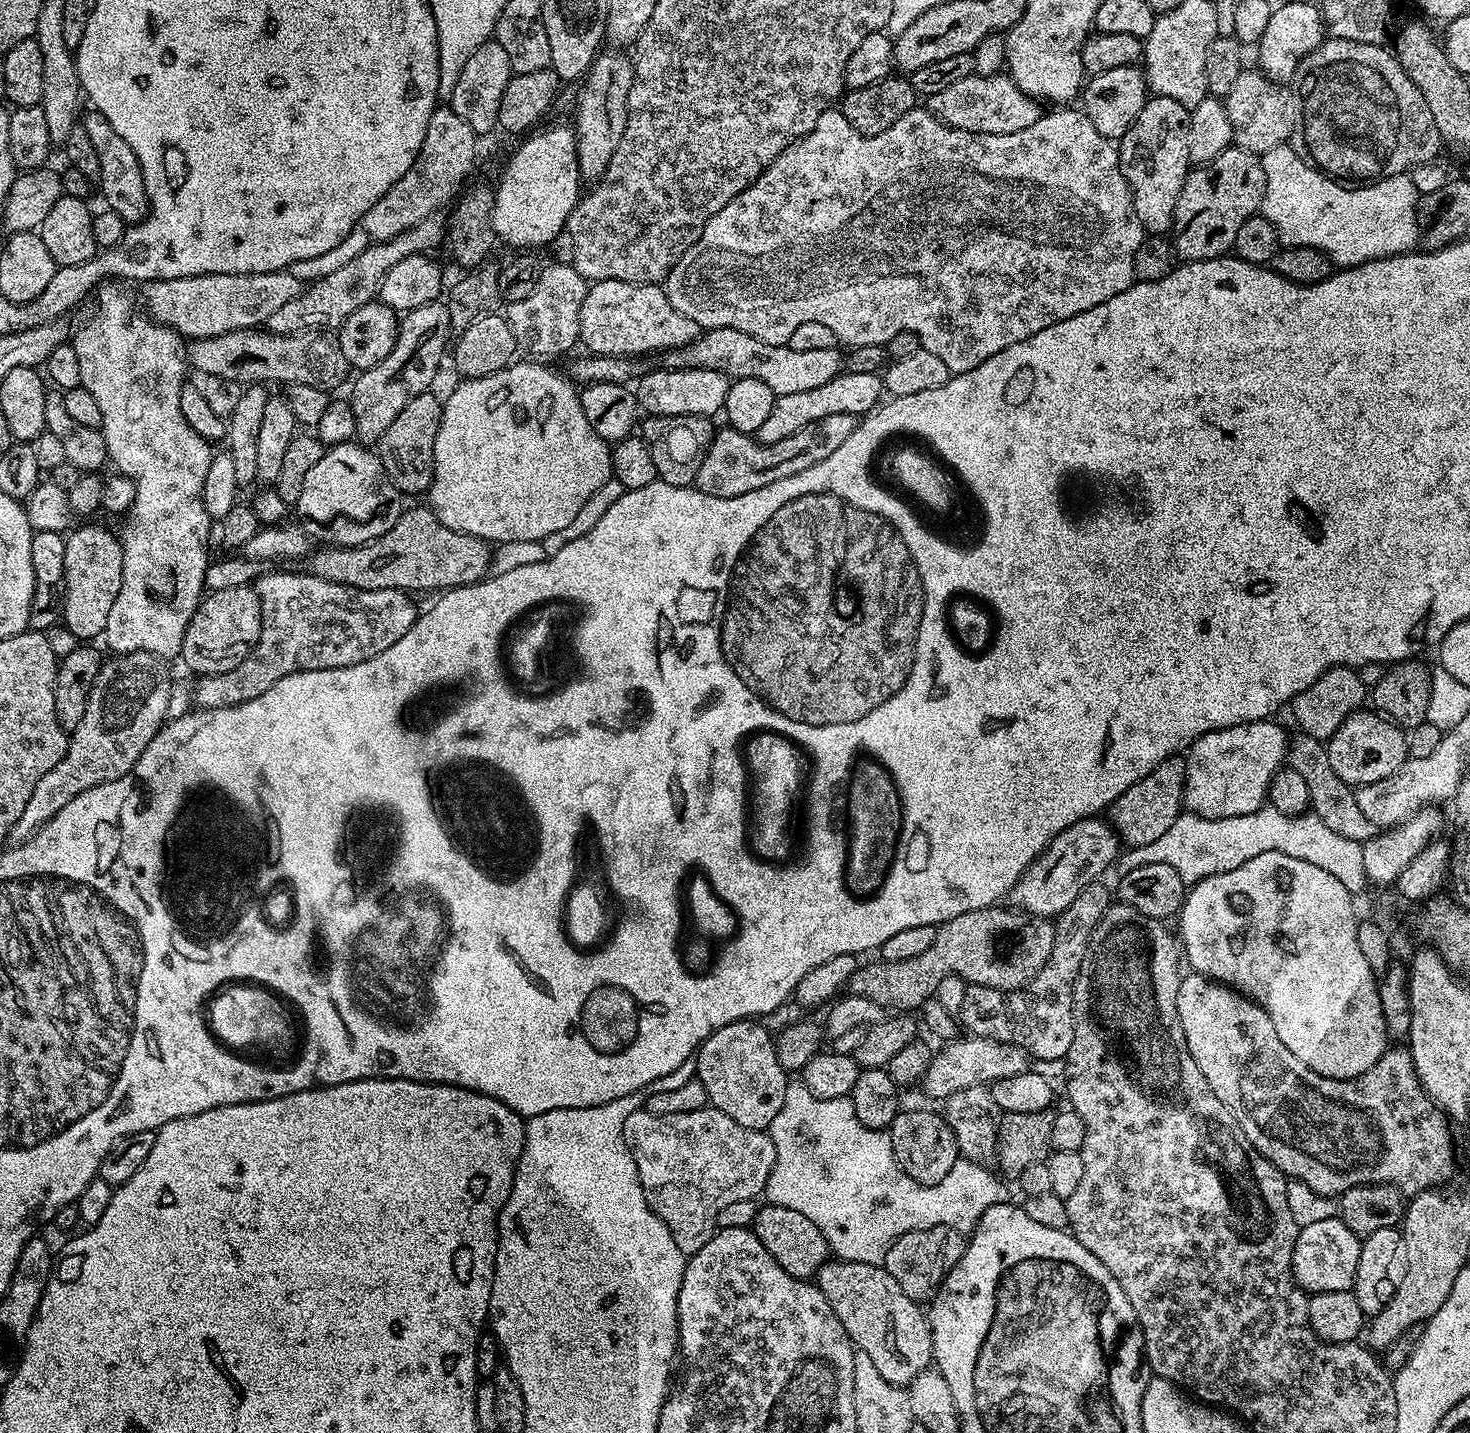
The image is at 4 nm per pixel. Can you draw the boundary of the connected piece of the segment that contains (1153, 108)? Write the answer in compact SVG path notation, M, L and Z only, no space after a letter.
M1152 96L1145 100L1138 118L1118 141L1120 169L1132 192L1134 210L1145 233L1164 234L1171 229L1178 194L1190 171L1190 118L1189 108L1174 98Z

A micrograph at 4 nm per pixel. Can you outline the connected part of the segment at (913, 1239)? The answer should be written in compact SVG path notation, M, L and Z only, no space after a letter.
M934 1226L926 1230L910 1230L902 1234L890 1246L884 1259L883 1268L902 1286L902 1294L917 1302L931 1301L932 1297L940 1291L942 1282L954 1270L958 1258L962 1258L966 1247L965 1233L957 1228Z

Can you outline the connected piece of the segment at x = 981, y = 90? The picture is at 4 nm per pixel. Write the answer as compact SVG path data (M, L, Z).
M973 74L961 78L947 90L927 97L926 107L932 115L951 128L978 134L1014 134L1018 130L1026 130L1026 126L1034 126L1034 122L1038 122L1042 115L1041 101L1020 90L1007 74Z

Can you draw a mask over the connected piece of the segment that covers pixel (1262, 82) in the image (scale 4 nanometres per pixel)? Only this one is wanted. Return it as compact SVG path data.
M1259 70L1240 72L1223 102L1230 118L1232 139L1247 152L1263 154L1266 150L1274 150L1274 146L1285 143L1293 135L1298 119L1293 93Z

